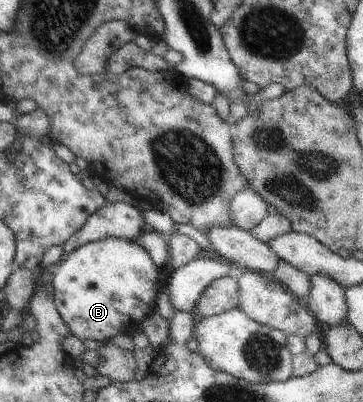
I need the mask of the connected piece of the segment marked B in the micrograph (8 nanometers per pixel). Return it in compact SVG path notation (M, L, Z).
M112 236L89 242L72 252L63 259L50 280L56 310L72 334L82 341L86 339L105 341L118 334L135 333L144 318L155 310L160 274L161 269L154 264L146 248L134 239L126 240Z

